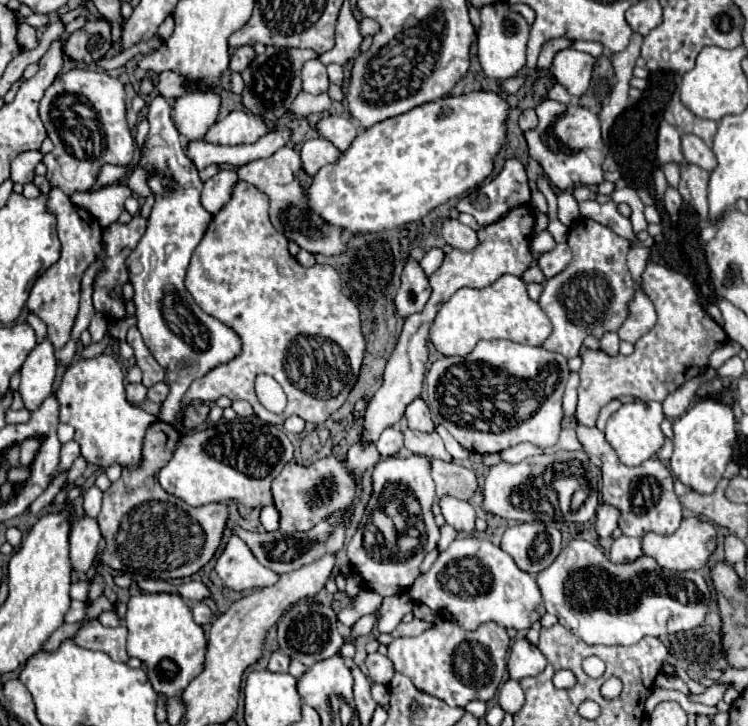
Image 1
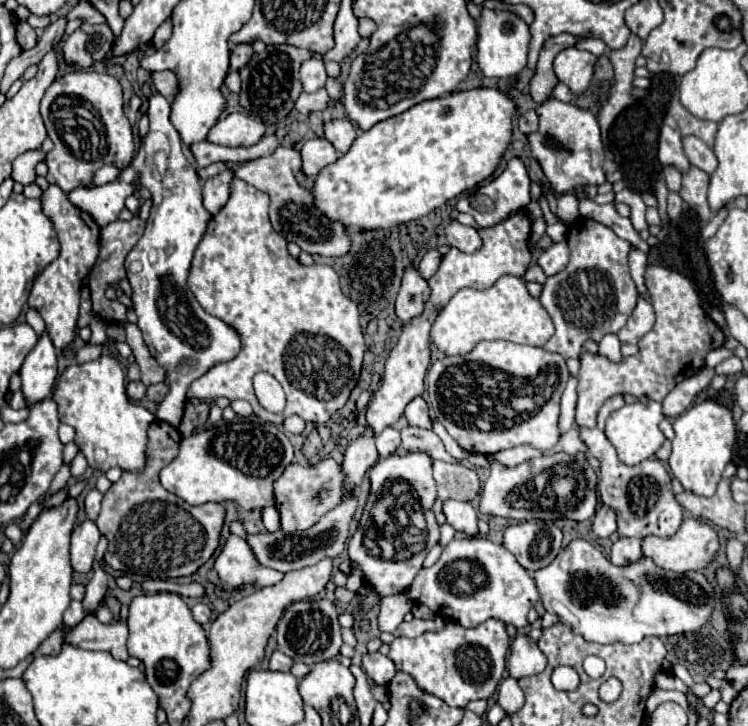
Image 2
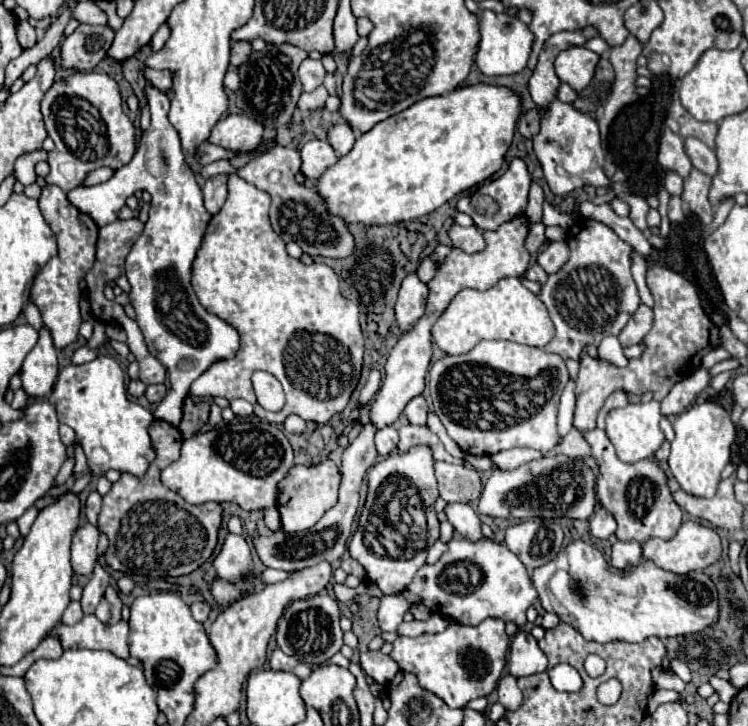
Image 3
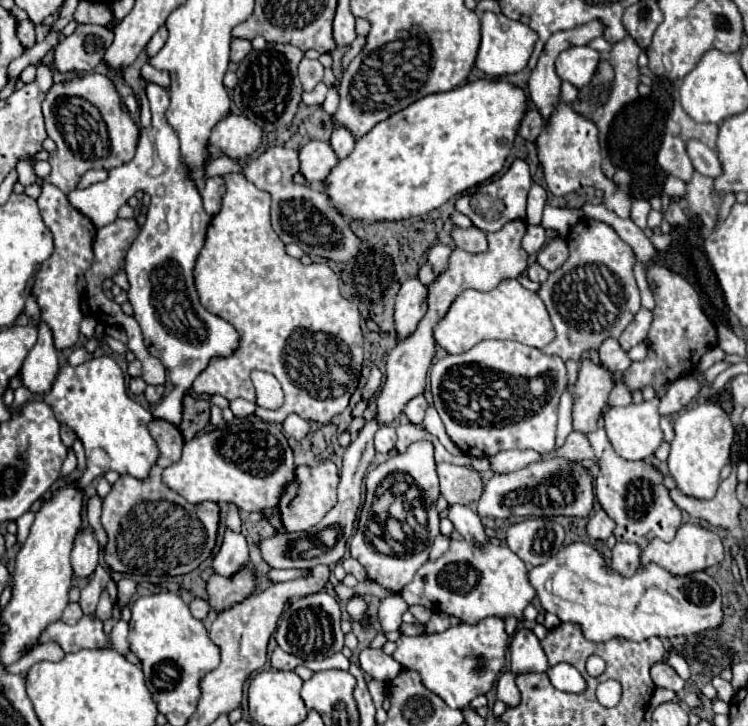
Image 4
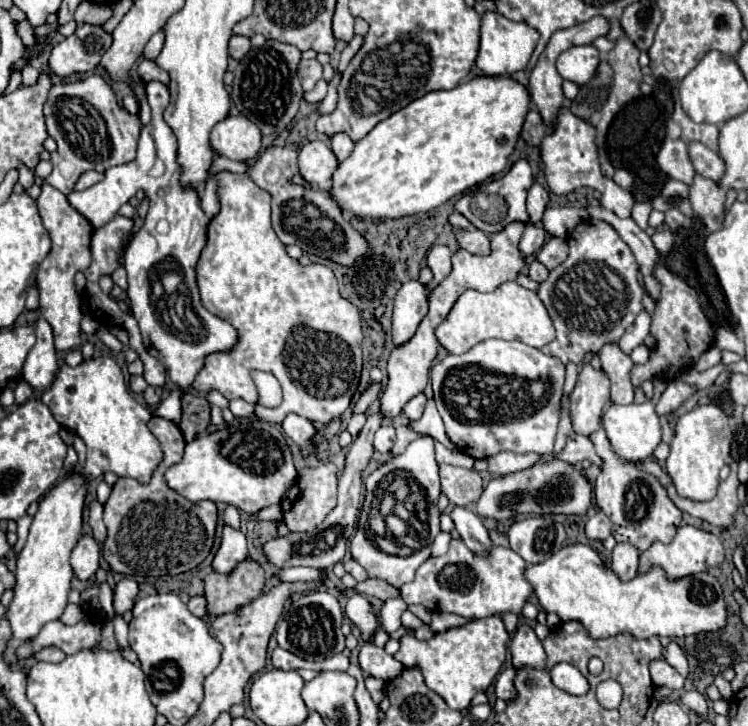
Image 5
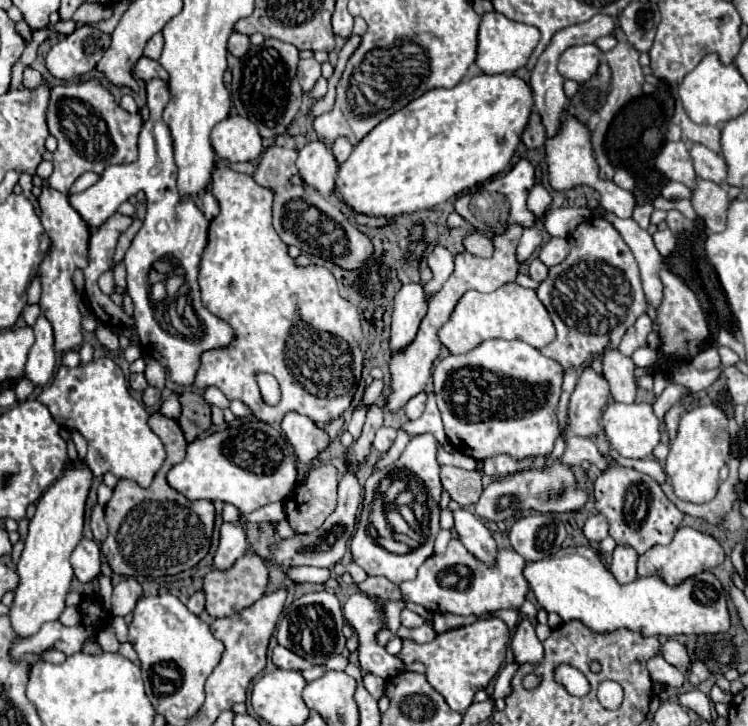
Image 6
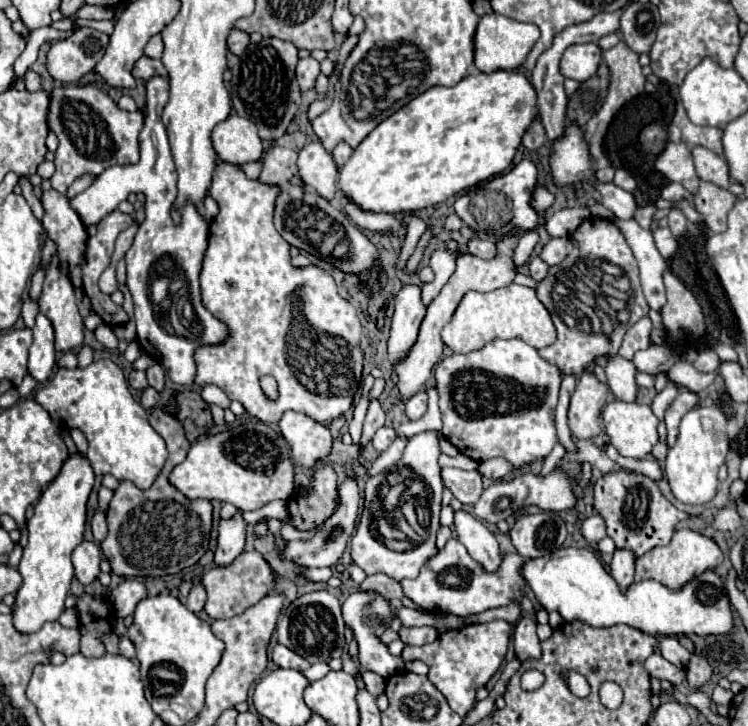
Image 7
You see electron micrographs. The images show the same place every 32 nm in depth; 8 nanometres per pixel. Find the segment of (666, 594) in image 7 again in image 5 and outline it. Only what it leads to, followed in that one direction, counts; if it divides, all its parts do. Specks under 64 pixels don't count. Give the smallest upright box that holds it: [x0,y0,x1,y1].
[526,544,726,638]

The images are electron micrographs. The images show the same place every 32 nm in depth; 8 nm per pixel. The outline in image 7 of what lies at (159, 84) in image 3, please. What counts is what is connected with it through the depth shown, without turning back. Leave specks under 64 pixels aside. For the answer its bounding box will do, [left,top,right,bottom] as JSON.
[132,56,166,80]

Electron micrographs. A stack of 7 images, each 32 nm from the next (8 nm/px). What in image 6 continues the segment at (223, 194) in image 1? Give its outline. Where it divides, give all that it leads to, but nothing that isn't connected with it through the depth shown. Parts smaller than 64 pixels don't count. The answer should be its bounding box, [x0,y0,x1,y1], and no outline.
[200,190,218,220]

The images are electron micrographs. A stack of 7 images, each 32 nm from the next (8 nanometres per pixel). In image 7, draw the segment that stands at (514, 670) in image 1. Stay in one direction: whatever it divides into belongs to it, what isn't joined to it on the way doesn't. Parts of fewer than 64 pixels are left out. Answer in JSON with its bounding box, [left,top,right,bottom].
[514,614,540,660]

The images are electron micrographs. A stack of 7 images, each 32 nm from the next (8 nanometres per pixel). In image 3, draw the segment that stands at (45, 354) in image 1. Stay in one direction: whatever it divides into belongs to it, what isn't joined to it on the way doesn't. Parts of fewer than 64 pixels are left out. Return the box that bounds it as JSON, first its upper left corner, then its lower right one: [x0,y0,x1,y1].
[20,326,58,396]

